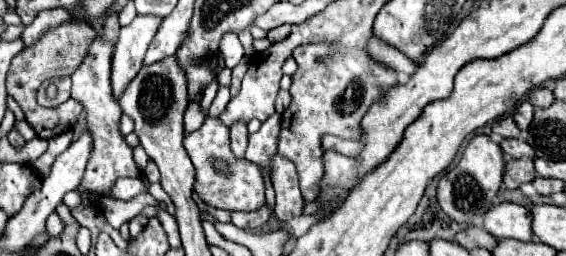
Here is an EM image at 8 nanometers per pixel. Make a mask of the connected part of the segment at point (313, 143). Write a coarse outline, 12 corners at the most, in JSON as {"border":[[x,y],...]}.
{"border":[[294,49],[278,153],[316,199],[320,137],[360,137],[396,71],[368,51]]}

